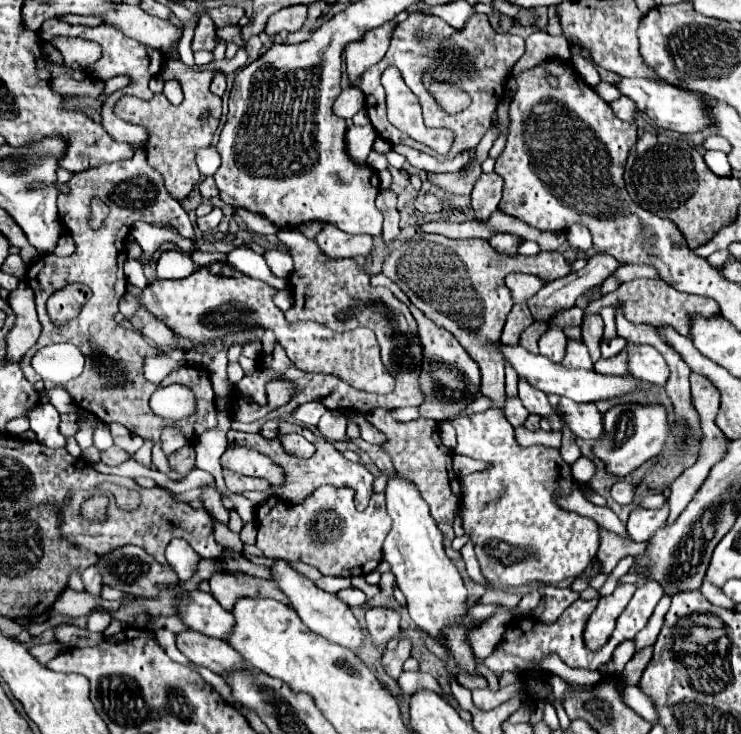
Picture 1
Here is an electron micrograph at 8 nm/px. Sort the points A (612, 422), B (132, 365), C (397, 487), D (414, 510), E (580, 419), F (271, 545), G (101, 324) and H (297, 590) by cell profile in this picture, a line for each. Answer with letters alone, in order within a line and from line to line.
A
B G
C D
E
F
H

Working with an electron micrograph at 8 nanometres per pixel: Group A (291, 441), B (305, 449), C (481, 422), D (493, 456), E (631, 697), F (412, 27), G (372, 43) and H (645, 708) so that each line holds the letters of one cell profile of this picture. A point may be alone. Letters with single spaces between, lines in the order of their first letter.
A B
C D
E H
F
G

